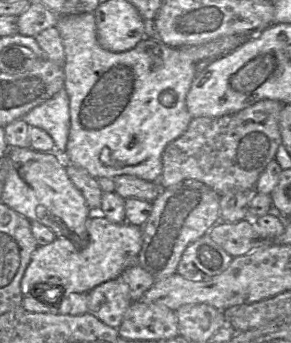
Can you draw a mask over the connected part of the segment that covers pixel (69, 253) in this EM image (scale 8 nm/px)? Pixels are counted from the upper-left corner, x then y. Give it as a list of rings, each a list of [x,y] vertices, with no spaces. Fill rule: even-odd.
[[[96,212],[91,213],[86,220],[86,228],[90,242],[84,249],[77,249],[76,245],[65,237],[56,237],[53,242],[37,247],[21,280],[23,296],[30,292],[39,300],[38,293],[40,296],[43,292],[41,295],[46,300],[42,303],[50,305],[70,293],[88,293],[102,283],[118,278],[126,269],[136,264],[143,245],[142,227],[128,222],[112,223]],[[38,288],[40,289],[34,292]]]

